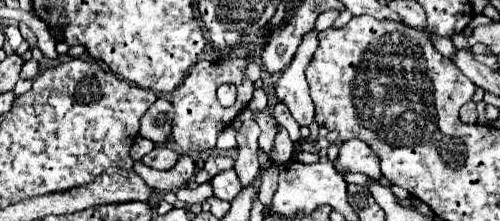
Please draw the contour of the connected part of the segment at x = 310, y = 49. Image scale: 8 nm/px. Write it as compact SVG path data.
M310 30L306 38L302 38L302 44L298 46L290 66L276 82L276 96L280 102L284 102L298 124L310 126L314 118L314 104L308 94L308 82L304 78L304 70L310 64L310 58L314 56L314 50L318 48L318 32Z

